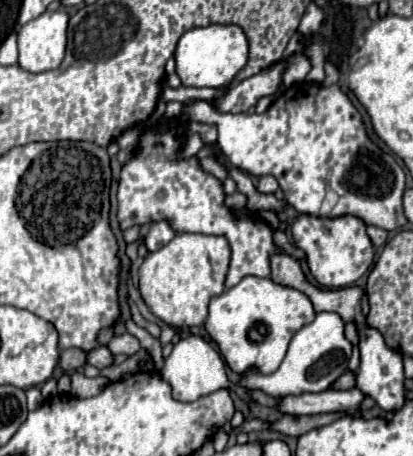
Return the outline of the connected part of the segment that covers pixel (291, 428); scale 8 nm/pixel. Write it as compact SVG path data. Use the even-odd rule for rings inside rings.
M326 413L326 415L310 415L310 417L296 417L296 415L282 415L278 421L272 421L268 425L268 429L278 431L282 435L290 435L290 437L300 437L304 433L308 433L310 429L322 427L322 425L330 425L332 421L336 421L338 417L342 417L344 413Z

